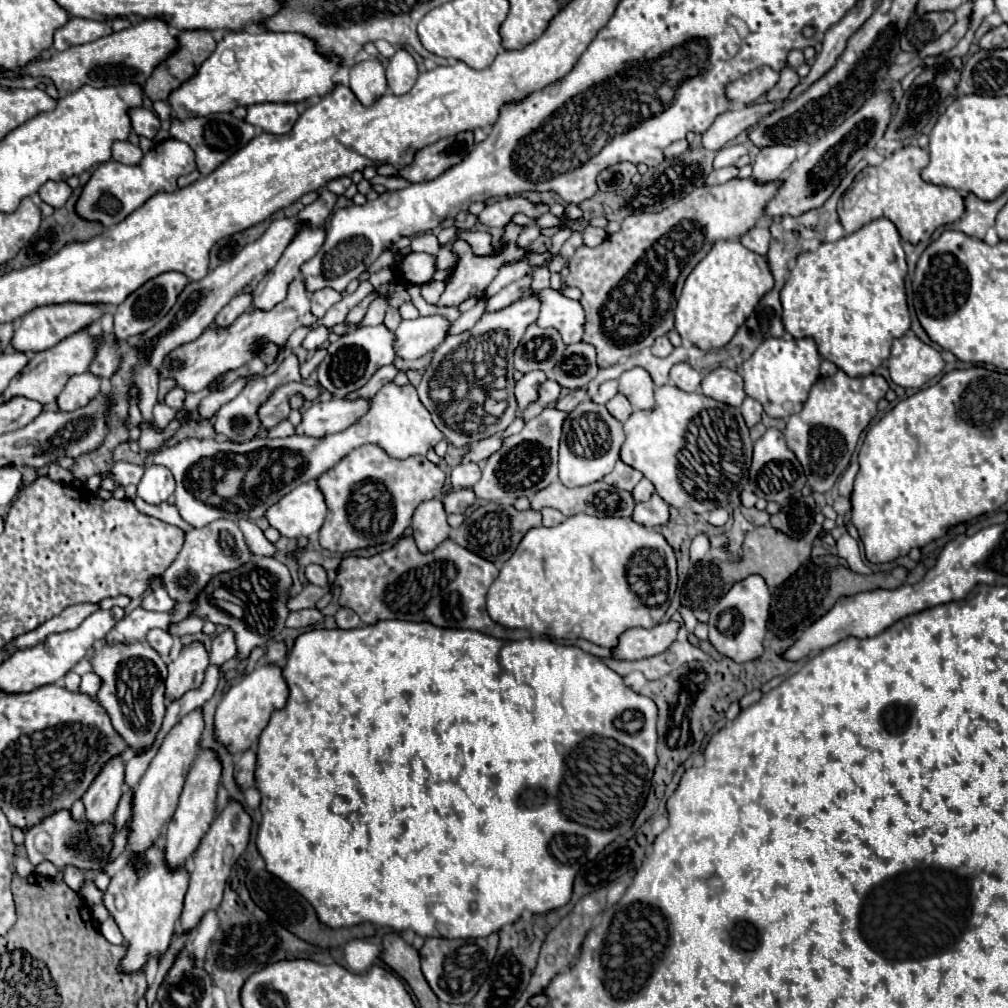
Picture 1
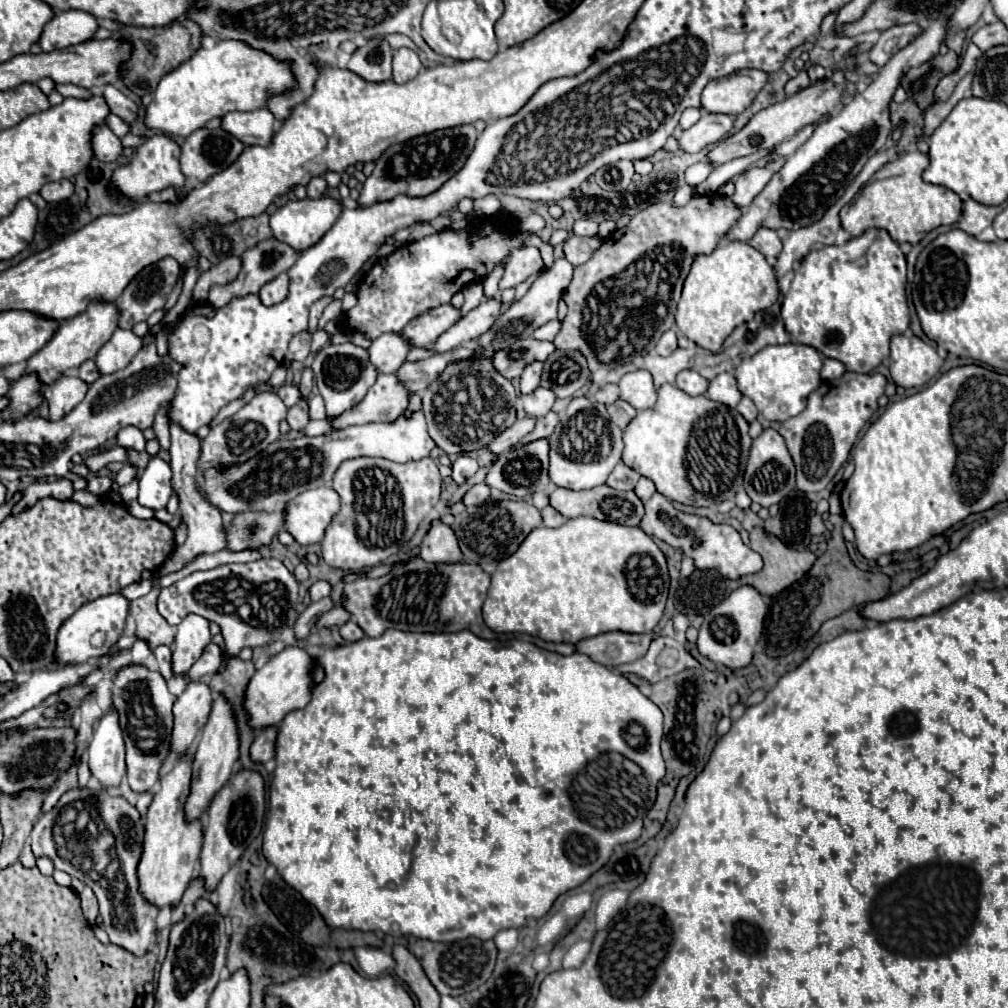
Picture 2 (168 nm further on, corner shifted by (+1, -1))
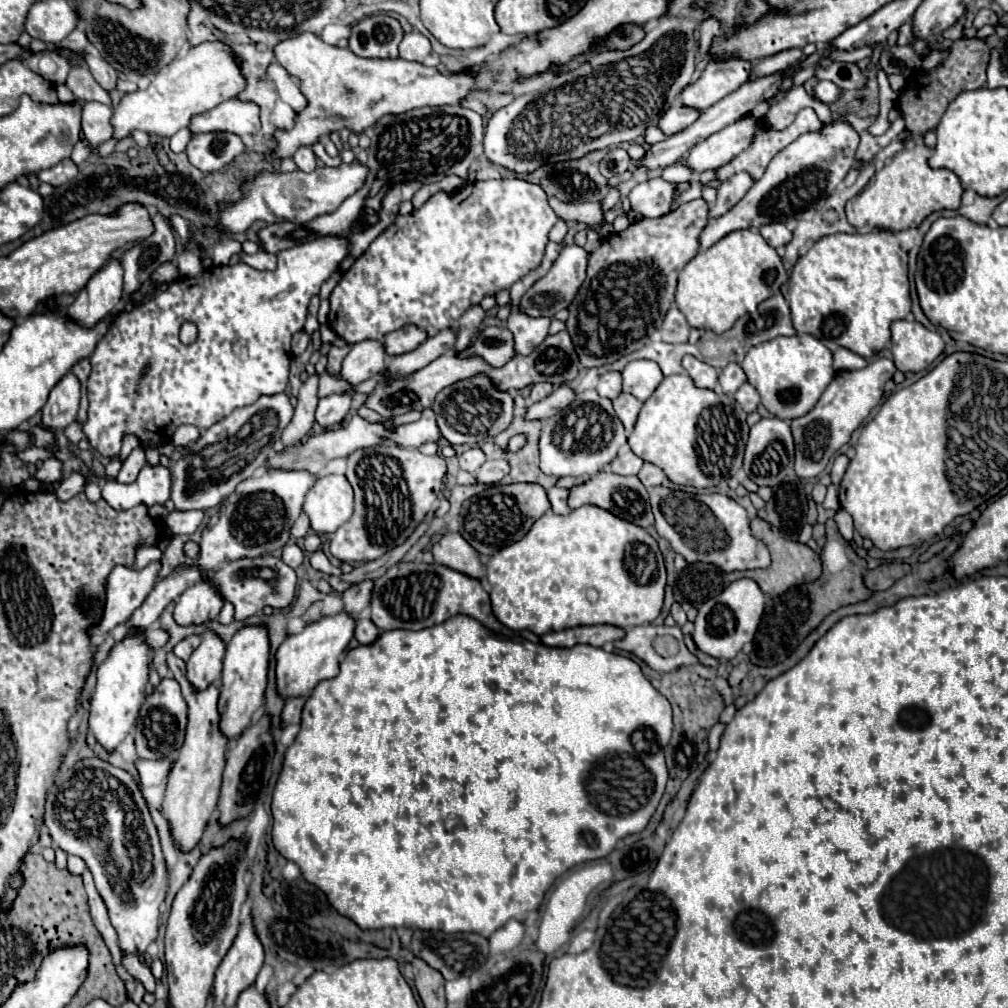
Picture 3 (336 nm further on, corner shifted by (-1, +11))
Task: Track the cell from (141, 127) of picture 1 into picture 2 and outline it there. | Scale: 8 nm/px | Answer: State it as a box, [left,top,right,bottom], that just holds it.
[103,86,139,124]

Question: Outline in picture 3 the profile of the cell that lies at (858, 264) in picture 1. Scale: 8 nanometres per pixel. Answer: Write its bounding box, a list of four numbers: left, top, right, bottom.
[786,230,911,360]

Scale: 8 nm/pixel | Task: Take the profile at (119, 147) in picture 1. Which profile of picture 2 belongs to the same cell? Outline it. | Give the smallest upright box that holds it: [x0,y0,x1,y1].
[93,126,123,162]

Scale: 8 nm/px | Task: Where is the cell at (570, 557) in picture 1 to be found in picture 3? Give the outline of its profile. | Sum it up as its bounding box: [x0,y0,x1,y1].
[487,506,665,636]

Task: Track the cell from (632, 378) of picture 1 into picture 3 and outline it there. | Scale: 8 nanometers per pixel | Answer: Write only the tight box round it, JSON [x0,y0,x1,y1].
[623,360,663,402]

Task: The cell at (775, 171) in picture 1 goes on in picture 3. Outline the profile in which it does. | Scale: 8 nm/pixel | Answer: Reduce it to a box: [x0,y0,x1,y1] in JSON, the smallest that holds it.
[709,172,753,220]

